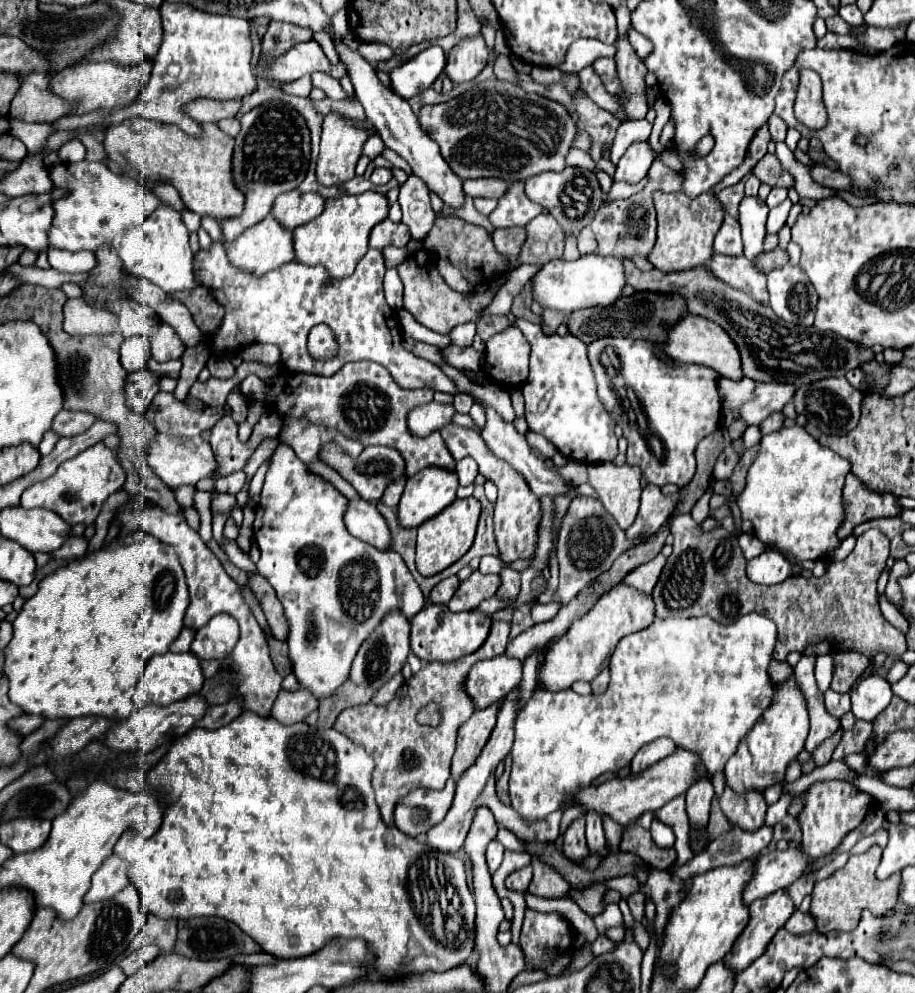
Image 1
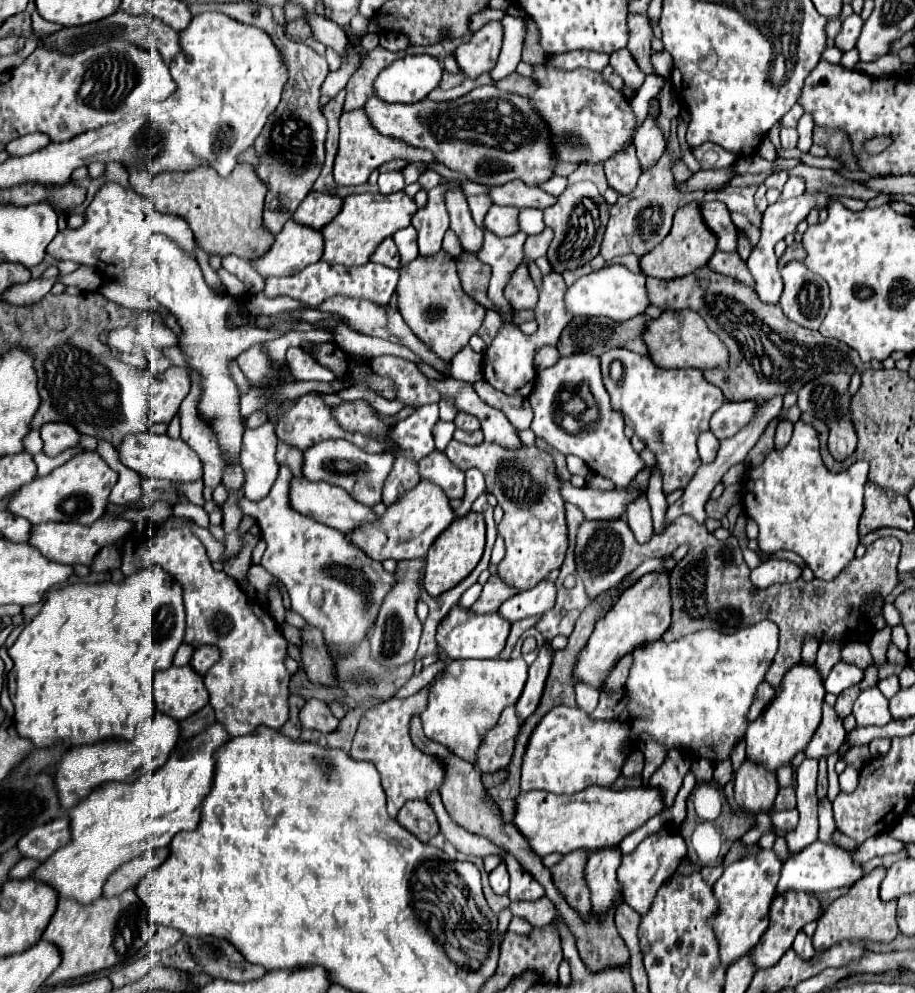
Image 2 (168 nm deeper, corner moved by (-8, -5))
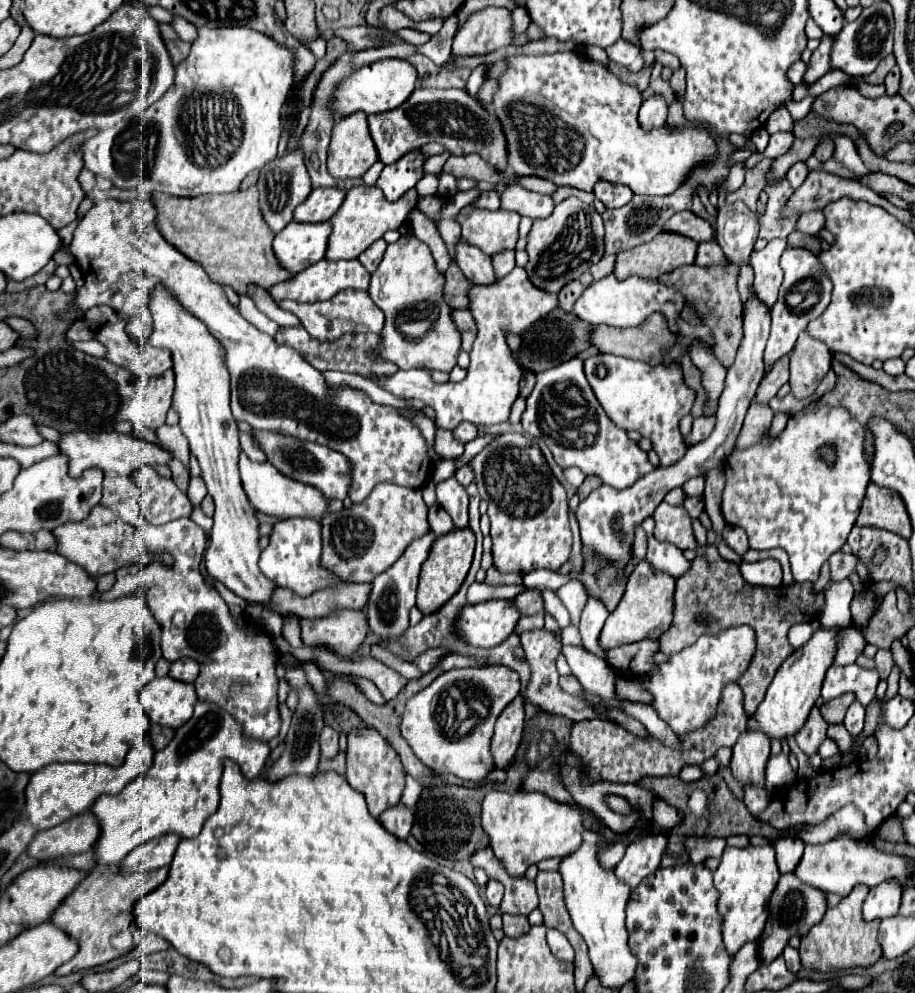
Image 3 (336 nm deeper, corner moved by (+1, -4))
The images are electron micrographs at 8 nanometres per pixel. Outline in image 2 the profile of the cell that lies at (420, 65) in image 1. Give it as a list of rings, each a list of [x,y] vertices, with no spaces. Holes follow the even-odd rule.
[[[405,55],[375,79],[375,95],[387,103],[417,103],[439,87],[443,65],[433,55]]]

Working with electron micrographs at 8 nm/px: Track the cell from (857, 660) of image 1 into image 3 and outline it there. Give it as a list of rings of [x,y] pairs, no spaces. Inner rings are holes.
[[[844,694],[840,698],[834,698],[832,702],[824,702],[820,706],[820,712],[822,712],[822,718],[828,722],[828,724],[840,724],[844,720],[844,714],[848,710],[848,706],[854,702],[854,694]]]

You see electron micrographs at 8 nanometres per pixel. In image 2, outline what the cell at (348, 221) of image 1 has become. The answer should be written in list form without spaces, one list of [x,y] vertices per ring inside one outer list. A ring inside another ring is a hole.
[[[361,193],[349,195],[343,199],[341,213],[321,229],[323,235],[323,261],[337,263],[343,267],[359,267],[369,263],[373,251],[385,237],[391,237],[395,231],[407,227],[415,215],[417,205],[413,197],[401,193],[381,195],[381,193]]]

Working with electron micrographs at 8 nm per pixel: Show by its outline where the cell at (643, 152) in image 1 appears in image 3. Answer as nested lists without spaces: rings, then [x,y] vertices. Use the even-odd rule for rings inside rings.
[[[654,94],[648,100],[644,100],[644,104],[640,108],[640,124],[642,124],[644,130],[664,126],[666,116],[668,116],[668,104],[666,104],[664,96]]]

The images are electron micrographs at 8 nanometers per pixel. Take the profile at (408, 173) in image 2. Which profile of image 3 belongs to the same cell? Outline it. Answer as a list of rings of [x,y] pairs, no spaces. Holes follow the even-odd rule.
[[[446,150],[444,154],[440,154],[440,156],[432,156],[432,158],[428,158],[428,160],[426,160],[426,164],[424,164],[424,170],[426,170],[426,174],[440,176],[440,174],[442,174],[442,164],[444,164],[448,158],[450,158],[448,150]]]

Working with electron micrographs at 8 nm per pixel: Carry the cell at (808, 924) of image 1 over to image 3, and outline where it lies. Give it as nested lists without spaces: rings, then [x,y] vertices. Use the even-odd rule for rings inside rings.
[[[786,946],[786,950],[784,950],[782,956],[784,956],[784,960],[786,960],[788,970],[792,970],[792,974],[796,974],[796,972],[802,968],[802,964],[800,964],[800,956],[798,956],[798,950]]]

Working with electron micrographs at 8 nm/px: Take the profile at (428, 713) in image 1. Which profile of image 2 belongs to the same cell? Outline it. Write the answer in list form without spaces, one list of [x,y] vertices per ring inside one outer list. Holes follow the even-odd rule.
[[[459,659],[459,661],[451,661],[447,665],[447,673],[445,677],[441,677],[429,691],[429,705],[427,709],[421,713],[421,723],[423,723],[423,731],[429,739],[445,745],[447,749],[451,749],[453,755],[467,759],[467,761],[475,761],[475,751],[481,743],[481,737],[485,735],[485,731],[489,731],[493,727],[493,723],[497,723],[501,711],[507,705],[515,705],[523,685],[527,681],[527,663],[523,659]]]

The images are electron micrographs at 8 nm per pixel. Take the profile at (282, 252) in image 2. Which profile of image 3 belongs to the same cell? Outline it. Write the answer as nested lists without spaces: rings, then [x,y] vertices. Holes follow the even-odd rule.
[[[290,222],[282,232],[274,238],[274,254],[280,264],[296,274],[298,270],[306,270],[308,266],[320,262],[328,248],[328,238],[332,226],[324,224],[300,224]]]

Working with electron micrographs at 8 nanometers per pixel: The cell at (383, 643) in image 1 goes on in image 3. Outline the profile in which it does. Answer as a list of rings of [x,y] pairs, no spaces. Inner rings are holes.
[[[428,532],[416,540],[412,540],[408,544],[408,548],[404,550],[404,554],[398,558],[398,562],[394,562],[386,572],[378,574],[372,582],[372,594],[370,594],[370,602],[368,602],[368,622],[370,622],[370,630],[378,636],[378,638],[386,638],[386,640],[396,640],[398,636],[402,636],[408,628],[408,612],[410,608],[416,604],[416,586],[418,586],[418,576],[420,576],[420,568],[424,564],[424,560],[428,558],[428,552],[432,548],[436,540],[434,532]]]

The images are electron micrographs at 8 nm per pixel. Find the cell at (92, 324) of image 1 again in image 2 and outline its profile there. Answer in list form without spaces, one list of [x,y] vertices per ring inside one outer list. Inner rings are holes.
[[[133,327],[109,331],[107,343],[109,343],[109,347],[113,347],[117,351],[131,351],[131,347],[133,347]]]

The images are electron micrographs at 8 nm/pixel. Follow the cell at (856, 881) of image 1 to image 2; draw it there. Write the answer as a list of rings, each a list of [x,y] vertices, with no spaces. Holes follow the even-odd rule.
[[[875,867],[871,873],[863,875],[845,895],[835,899],[817,919],[817,929],[813,935],[813,947],[815,951],[829,949],[831,945],[845,941],[845,939],[865,939],[865,941],[891,941],[899,933],[897,927],[897,901],[885,903],[879,897],[879,885],[885,877],[885,867]]]

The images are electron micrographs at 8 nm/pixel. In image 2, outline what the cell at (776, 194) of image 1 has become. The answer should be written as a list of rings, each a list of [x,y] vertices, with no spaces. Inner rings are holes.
[[[789,177],[789,181],[787,181],[785,187],[783,187],[781,199],[785,201],[785,199],[797,197],[797,195],[801,195],[801,193],[805,193],[805,183],[803,183],[803,179],[799,179],[799,177]]]

